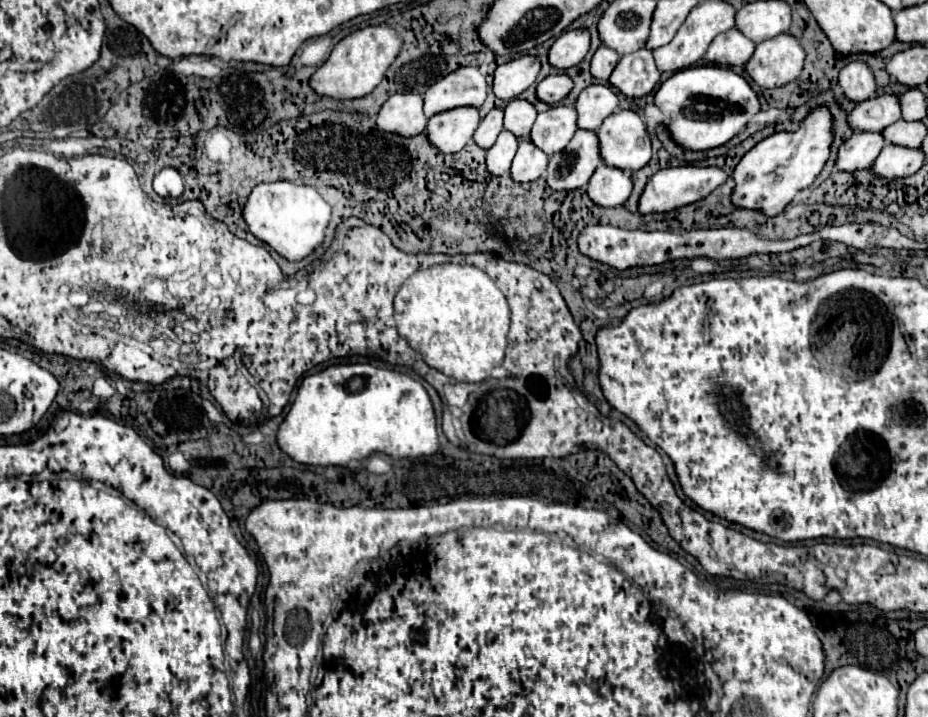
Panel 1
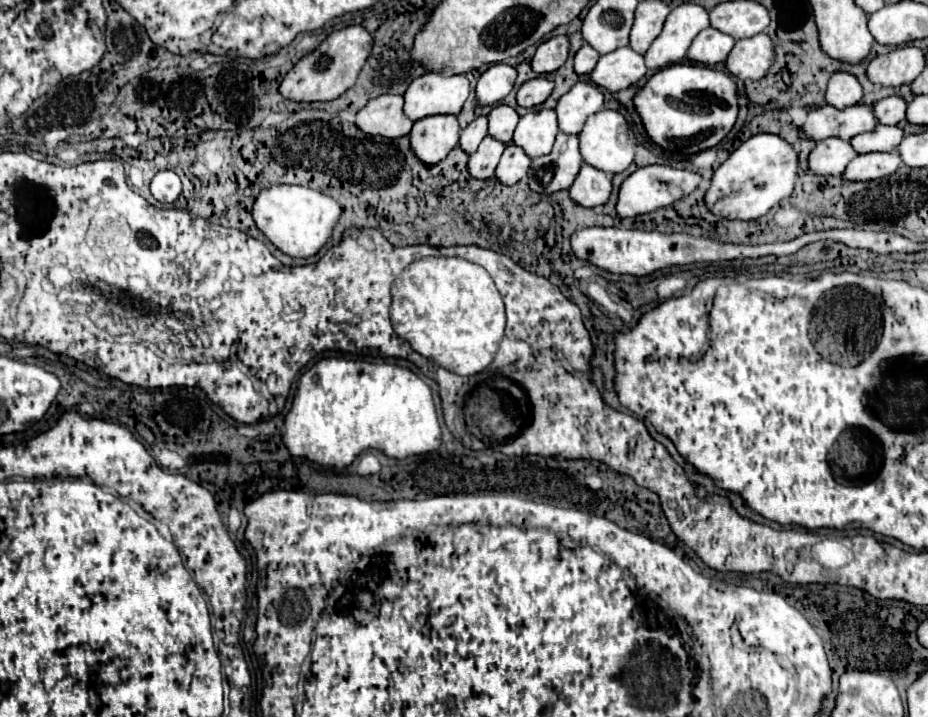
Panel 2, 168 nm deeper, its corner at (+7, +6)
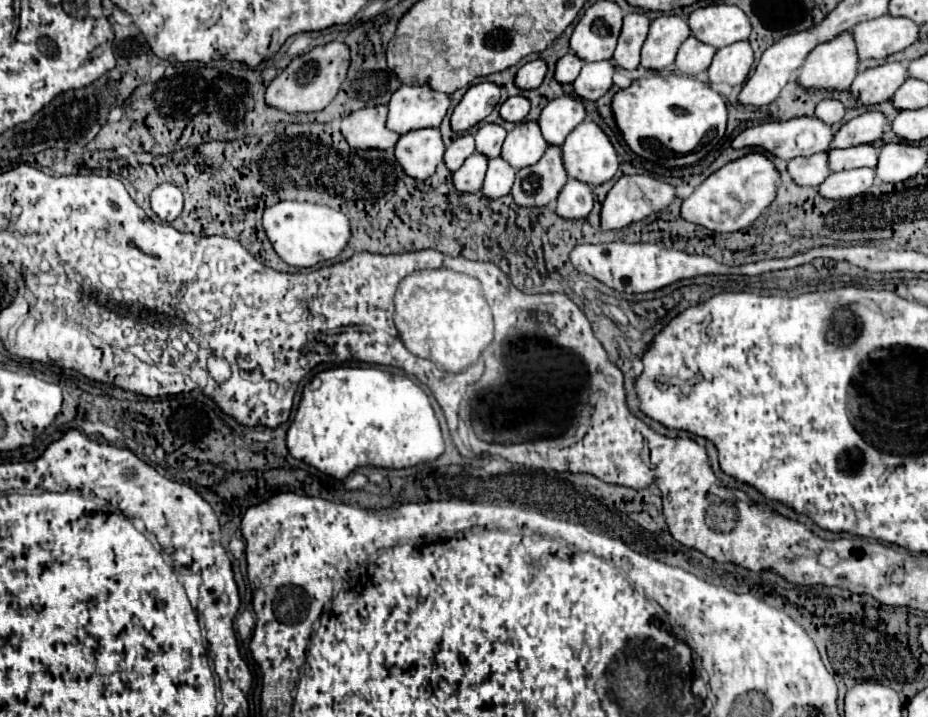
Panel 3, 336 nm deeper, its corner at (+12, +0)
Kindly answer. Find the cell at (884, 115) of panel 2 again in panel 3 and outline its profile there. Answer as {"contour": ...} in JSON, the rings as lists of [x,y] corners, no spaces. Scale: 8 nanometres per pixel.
{"contour":[[[865,112],[839,128],[839,136],[835,136],[835,144],[831,144],[831,148],[849,148],[855,144],[875,142],[883,136],[885,122],[887,122],[885,114]]]}

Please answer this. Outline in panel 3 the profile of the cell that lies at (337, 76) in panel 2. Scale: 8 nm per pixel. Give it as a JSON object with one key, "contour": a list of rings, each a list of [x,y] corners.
{"contour":[[[333,40],[325,46],[317,46],[307,54],[297,56],[267,88],[265,100],[269,106],[283,112],[319,112],[339,92],[351,64],[351,52],[345,42]]]}

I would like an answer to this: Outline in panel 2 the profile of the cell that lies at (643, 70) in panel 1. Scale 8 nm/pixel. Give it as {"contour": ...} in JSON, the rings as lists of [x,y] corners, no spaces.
{"contour":[[[630,46],[618,48],[610,54],[600,56],[598,64],[590,72],[590,78],[596,86],[606,88],[608,92],[620,92],[636,84],[646,74],[646,64],[640,54]]]}

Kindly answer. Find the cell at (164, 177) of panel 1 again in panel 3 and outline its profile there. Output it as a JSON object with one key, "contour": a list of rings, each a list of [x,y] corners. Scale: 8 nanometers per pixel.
{"contour":[[[169,182],[159,184],[151,192],[151,208],[161,220],[173,222],[183,210],[183,194],[181,194],[181,190],[175,184],[169,184]]]}

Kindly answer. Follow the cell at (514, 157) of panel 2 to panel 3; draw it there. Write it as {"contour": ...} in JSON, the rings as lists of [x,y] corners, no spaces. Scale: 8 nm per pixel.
{"contour":[[[493,158],[489,160],[489,170],[487,170],[481,192],[487,198],[501,198],[511,192],[513,180],[515,180],[515,168],[503,158]]]}

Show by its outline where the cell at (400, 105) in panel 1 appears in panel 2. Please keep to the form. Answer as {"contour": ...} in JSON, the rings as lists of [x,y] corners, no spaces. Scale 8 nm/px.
{"contour":[[[382,94],[372,98],[362,110],[356,114],[356,126],[370,136],[386,136],[400,138],[408,136],[412,130],[412,122],[402,112],[404,98],[396,94]]]}

